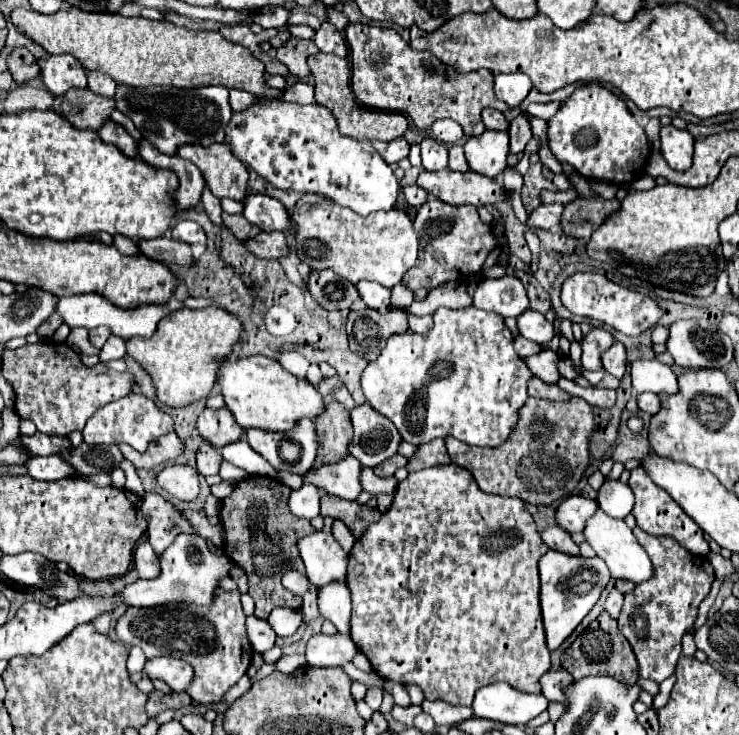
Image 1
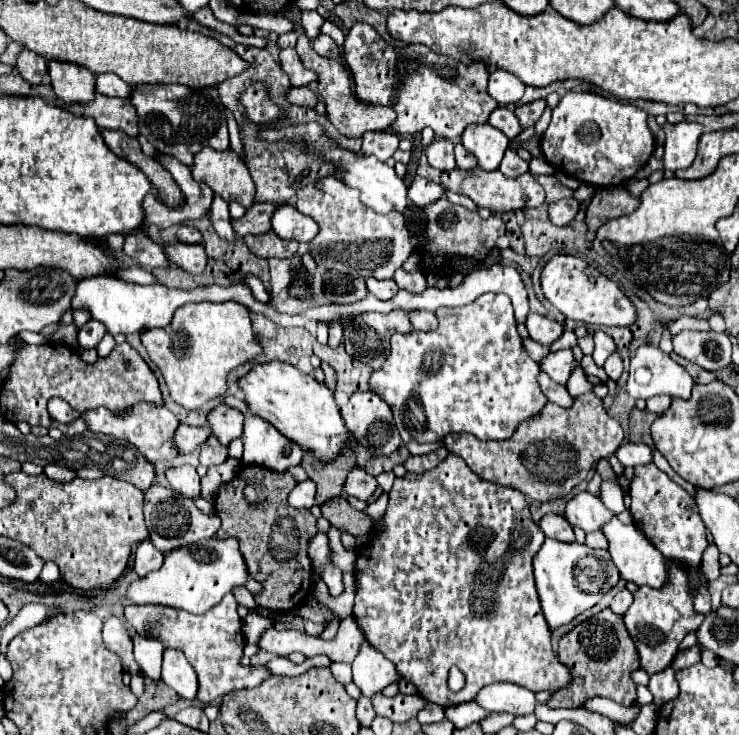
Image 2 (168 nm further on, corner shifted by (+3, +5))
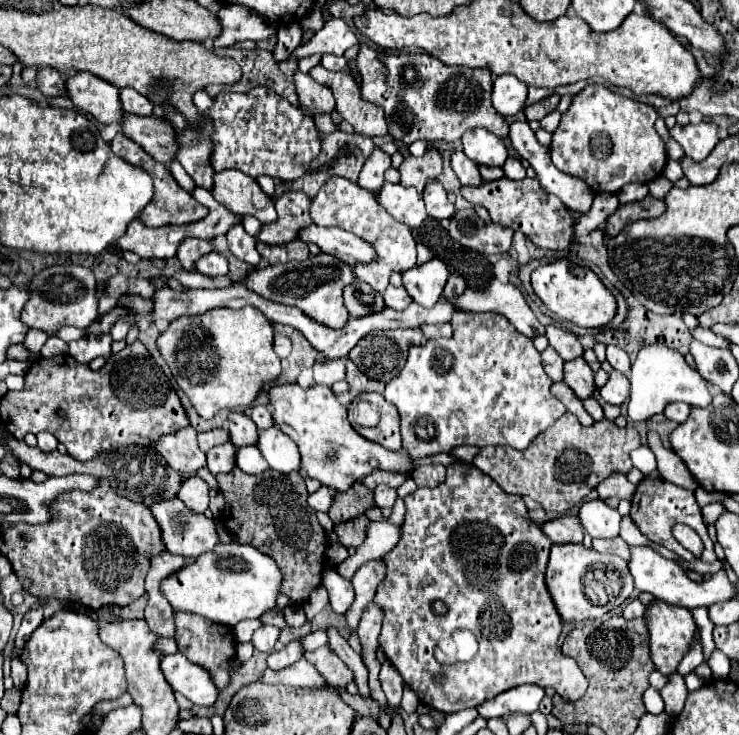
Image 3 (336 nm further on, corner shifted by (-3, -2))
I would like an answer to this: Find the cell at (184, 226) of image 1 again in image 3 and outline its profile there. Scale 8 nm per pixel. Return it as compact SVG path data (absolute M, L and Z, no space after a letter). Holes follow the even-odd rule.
M186 238L182 246L178 248L178 260L182 262L182 268L188 272L194 272L196 260L200 260L204 254L210 254L214 248L210 242L202 242L200 238Z

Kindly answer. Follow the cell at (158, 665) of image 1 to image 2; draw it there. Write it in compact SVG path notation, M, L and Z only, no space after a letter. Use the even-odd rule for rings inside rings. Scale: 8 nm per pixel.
M164 649L164 663L162 663L162 681L172 687L184 699L194 699L198 691L198 679L184 657L182 651Z

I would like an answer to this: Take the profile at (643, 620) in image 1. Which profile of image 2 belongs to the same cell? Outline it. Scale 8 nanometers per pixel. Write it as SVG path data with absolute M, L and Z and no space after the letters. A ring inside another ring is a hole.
M680 561L668 563L668 581L664 587L660 589L640 587L634 593L632 605L624 613L626 629L640 655L640 667L648 675L664 671L674 661L680 641L688 633L696 631L702 625L702 621L704 621L704 615L694 609L694 595L692 595L688 569Z

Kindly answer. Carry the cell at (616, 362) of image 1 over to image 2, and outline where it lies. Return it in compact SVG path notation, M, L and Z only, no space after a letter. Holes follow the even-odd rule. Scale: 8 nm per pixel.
M614 351L614 353L606 359L606 363L604 363L604 371L608 373L610 379L614 379L614 381L620 379L620 375L622 375L622 371L624 371L624 365L622 365L622 357L620 357L618 351Z

